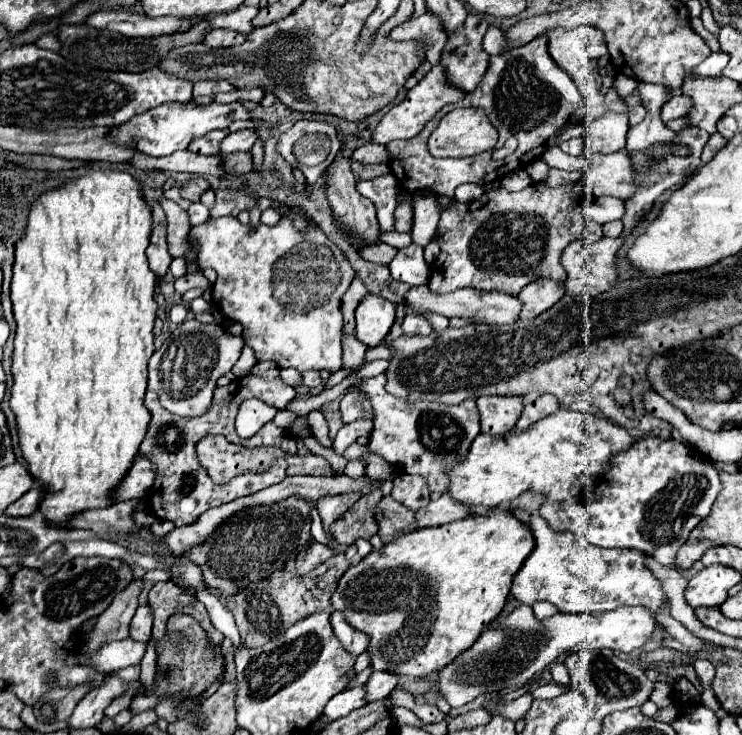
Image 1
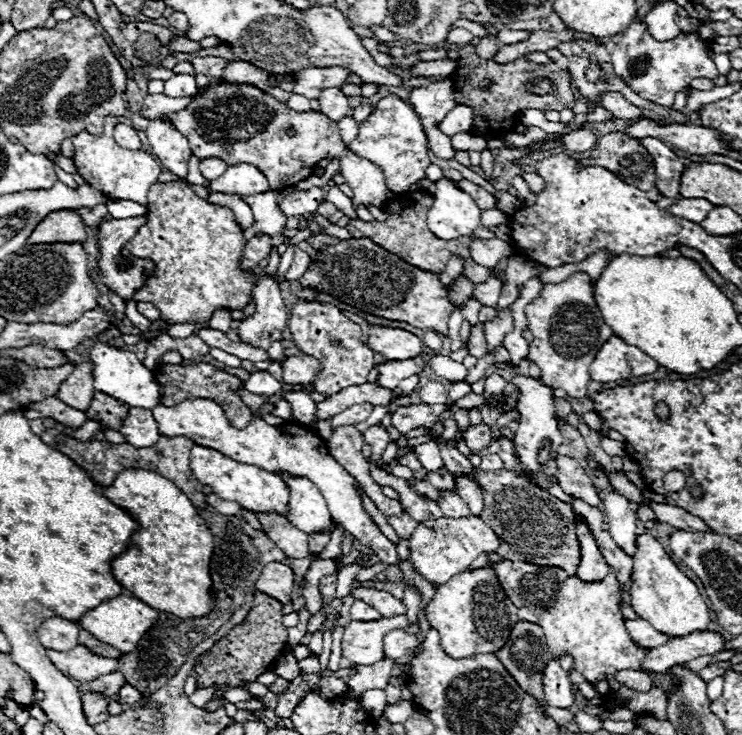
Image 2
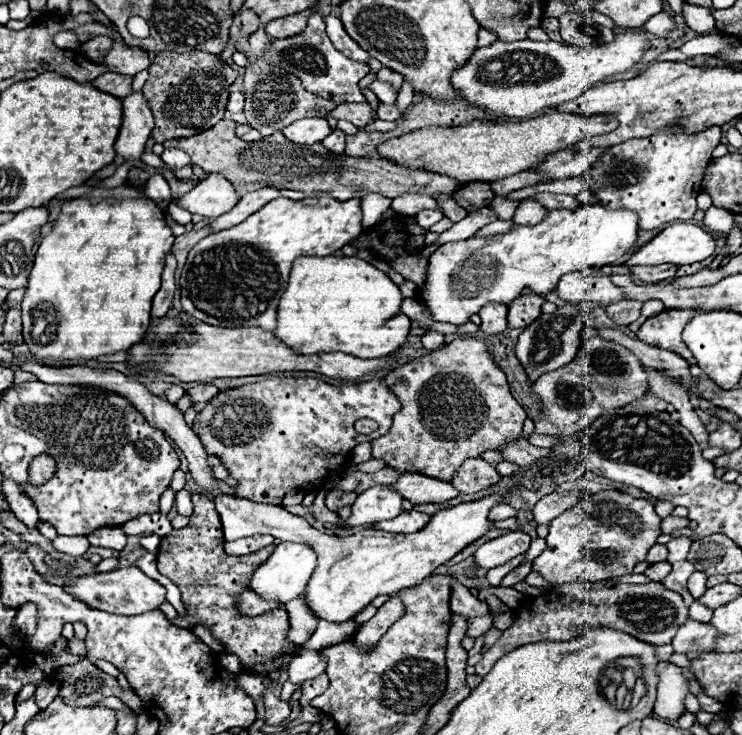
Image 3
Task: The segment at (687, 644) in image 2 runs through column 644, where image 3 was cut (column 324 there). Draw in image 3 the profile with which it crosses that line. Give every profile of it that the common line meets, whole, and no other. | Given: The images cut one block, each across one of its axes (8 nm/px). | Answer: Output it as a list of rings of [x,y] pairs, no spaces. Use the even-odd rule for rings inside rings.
[[[300,648],[298,656],[294,656],[294,660],[288,666],[288,680],[294,684],[302,684],[322,674],[324,670],[326,670],[326,658],[322,656],[320,650]]]

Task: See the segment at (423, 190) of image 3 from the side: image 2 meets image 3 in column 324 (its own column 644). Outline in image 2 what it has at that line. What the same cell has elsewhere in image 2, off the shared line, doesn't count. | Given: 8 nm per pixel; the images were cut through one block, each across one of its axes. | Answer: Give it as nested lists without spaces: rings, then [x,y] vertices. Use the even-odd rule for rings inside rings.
[[[610,132],[602,136],[592,148],[590,158],[584,158],[582,164],[604,166],[620,176],[620,180],[636,186],[642,192],[656,190],[652,156],[634,138],[622,132]]]

